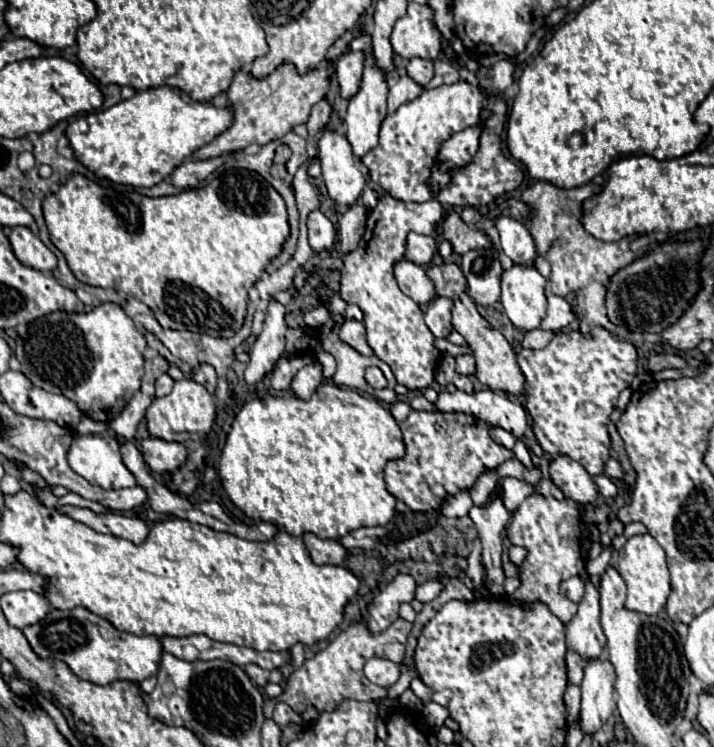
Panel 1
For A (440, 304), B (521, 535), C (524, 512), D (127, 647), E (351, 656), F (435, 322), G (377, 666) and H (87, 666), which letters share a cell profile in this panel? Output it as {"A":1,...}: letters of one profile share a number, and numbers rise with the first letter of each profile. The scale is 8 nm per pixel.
{"A":1,"B":2,"C":2,"D":3,"E":4,"F":1,"G":5,"H":3}

